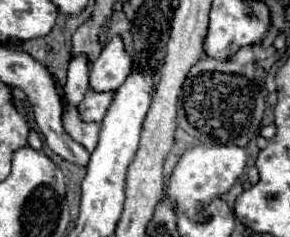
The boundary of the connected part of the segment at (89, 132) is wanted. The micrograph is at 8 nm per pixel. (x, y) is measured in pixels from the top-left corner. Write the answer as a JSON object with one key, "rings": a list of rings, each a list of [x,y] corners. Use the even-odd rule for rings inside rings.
{"rings":[[[51,76],[53,82],[55,82],[55,88],[57,88],[57,94],[61,96],[63,100],[63,124],[65,124],[65,130],[69,132],[69,136],[73,136],[73,140],[77,140],[79,144],[85,144],[85,148],[93,150],[97,146],[97,136],[99,136],[99,124],[95,122],[85,122],[79,118],[79,112],[75,106],[67,104],[65,100],[65,94],[63,94],[63,86],[59,86],[57,82],[57,76]]]}

